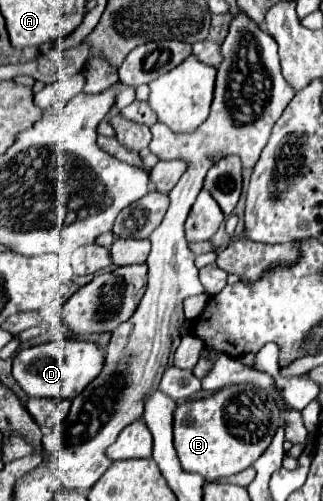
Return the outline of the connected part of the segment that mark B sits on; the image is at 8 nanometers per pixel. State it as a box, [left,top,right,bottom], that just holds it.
[173,384,281,482]

